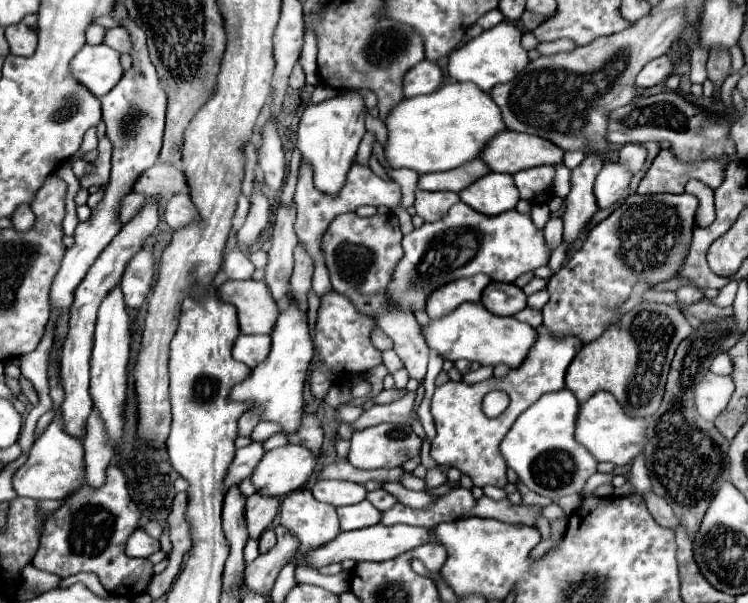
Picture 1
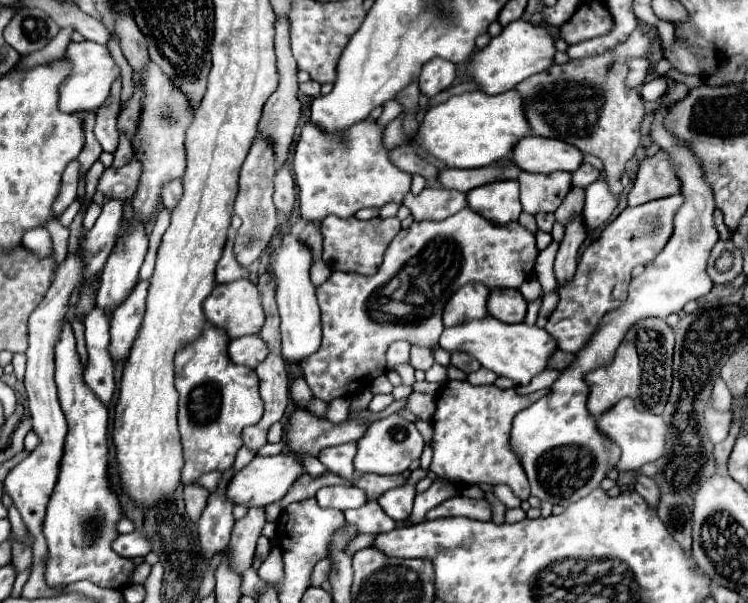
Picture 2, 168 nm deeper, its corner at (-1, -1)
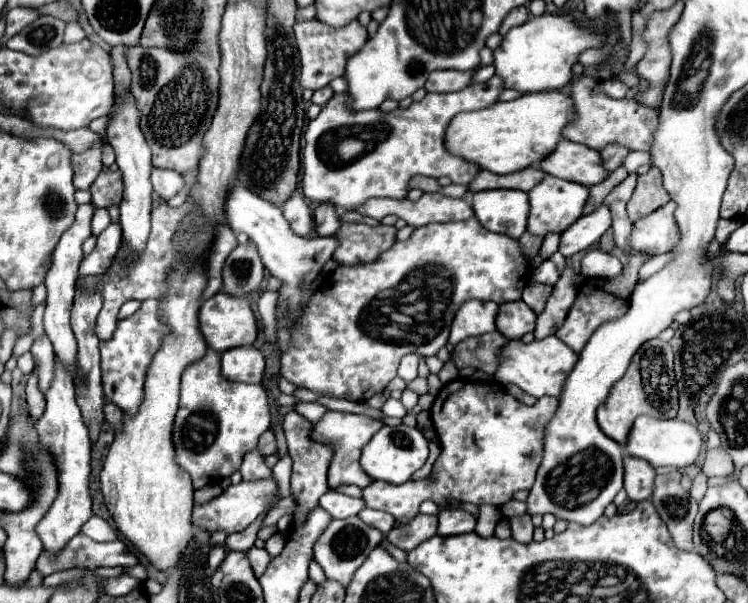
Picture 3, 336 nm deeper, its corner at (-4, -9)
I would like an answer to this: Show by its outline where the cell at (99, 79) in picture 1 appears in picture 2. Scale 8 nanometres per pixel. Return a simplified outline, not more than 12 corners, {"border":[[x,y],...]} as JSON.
{"border":[[69,42],[59,110],[97,110],[119,66],[107,46]]}

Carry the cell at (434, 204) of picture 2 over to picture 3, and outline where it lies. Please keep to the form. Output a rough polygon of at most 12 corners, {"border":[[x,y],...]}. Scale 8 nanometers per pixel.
{"border":[[422,194],[412,202],[374,198],[356,210],[382,220],[396,214],[410,226],[468,220],[464,198]]}

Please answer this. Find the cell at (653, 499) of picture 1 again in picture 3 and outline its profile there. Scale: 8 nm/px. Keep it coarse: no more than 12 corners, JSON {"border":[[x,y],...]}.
{"border":[[624,458],[624,490],[632,502],[650,500],[654,468]]}

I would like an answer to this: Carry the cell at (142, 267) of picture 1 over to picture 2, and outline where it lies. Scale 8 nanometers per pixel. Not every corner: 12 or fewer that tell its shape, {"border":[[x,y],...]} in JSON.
{"border":[[147,282],[113,312],[107,350],[115,364],[129,356],[145,314]]}

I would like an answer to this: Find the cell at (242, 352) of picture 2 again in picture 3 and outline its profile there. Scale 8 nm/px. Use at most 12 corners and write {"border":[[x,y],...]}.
{"border":[[256,346],[222,352],[222,376],[260,384],[264,354]]}

